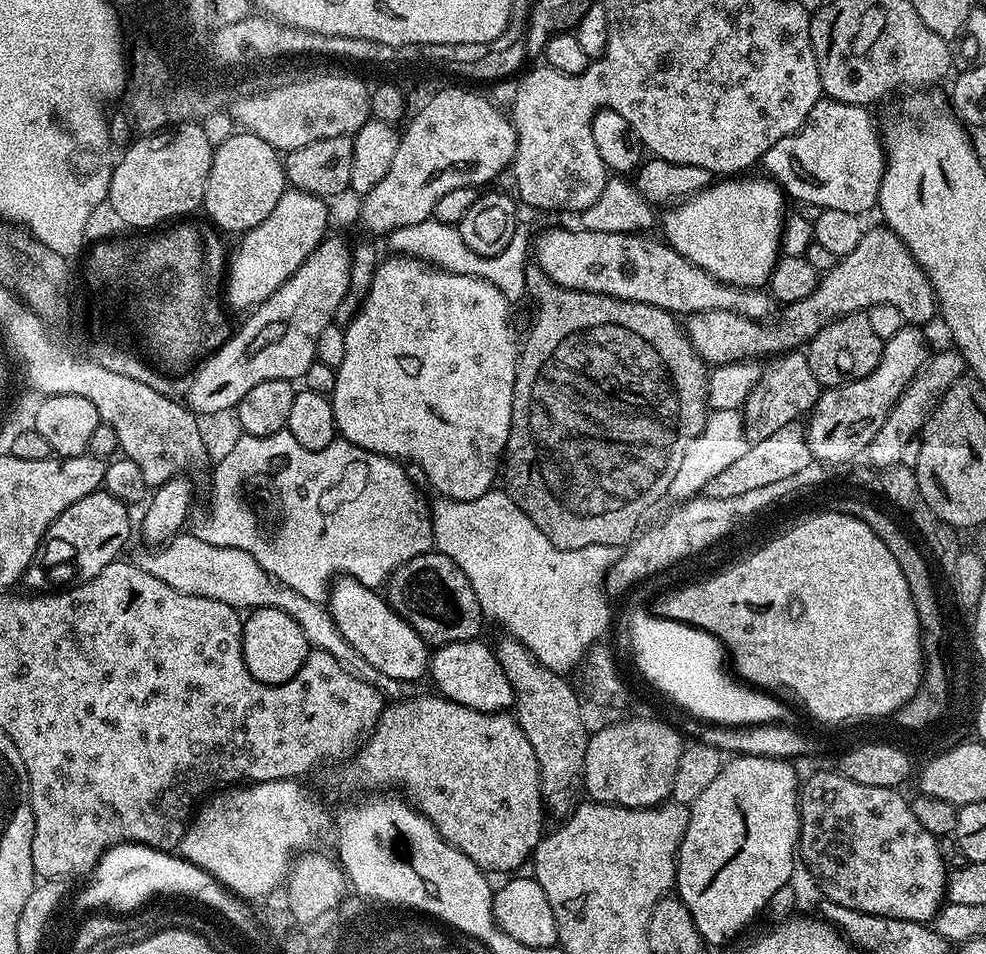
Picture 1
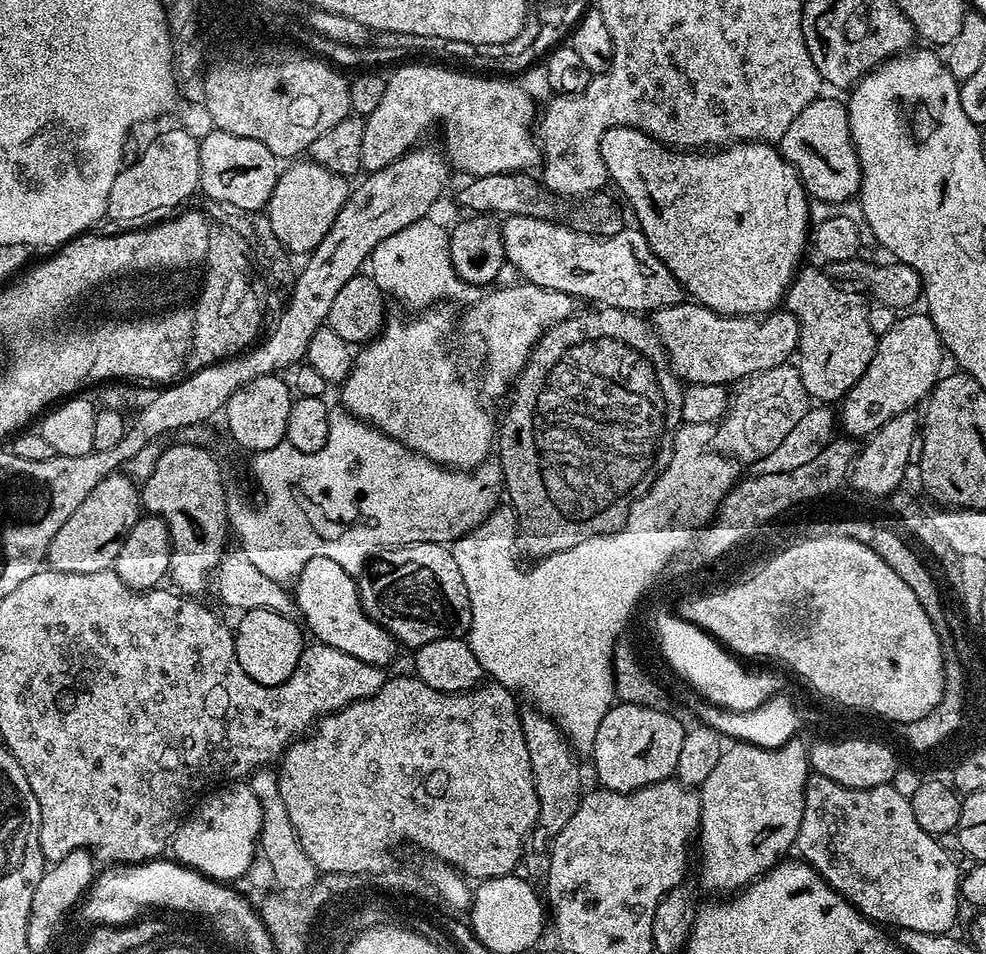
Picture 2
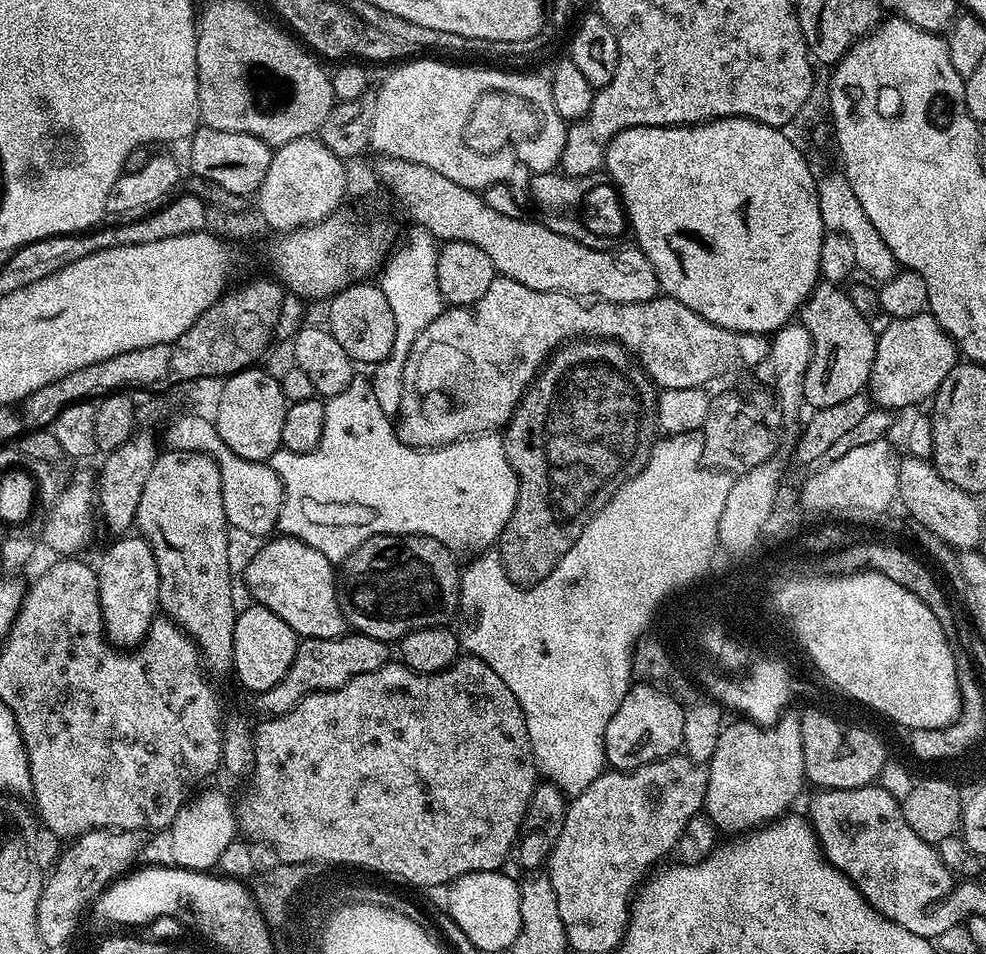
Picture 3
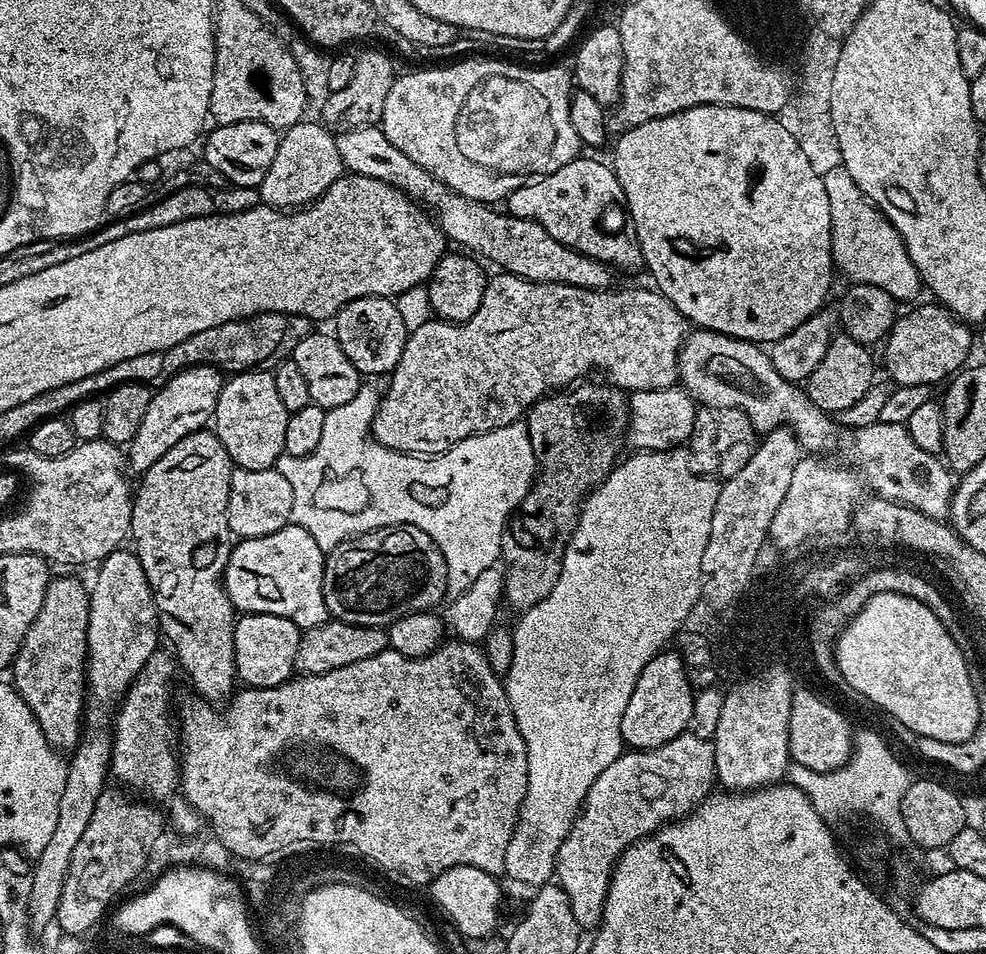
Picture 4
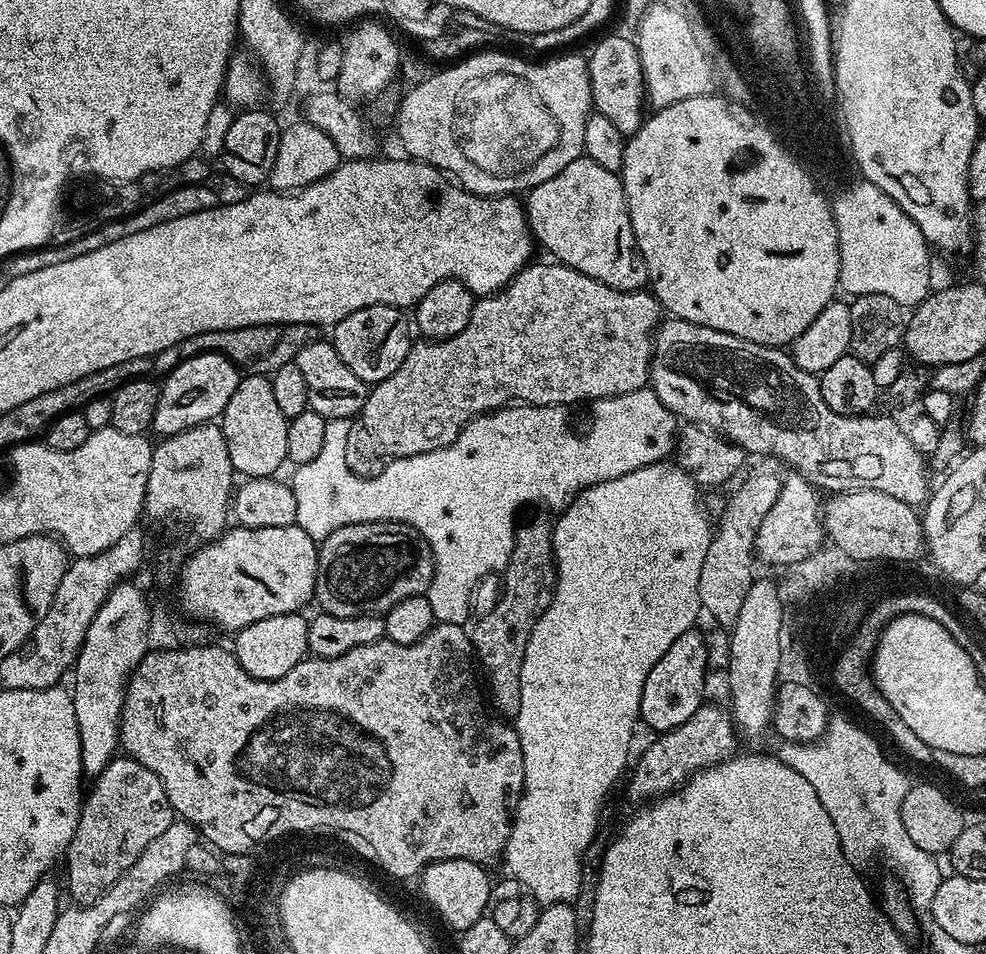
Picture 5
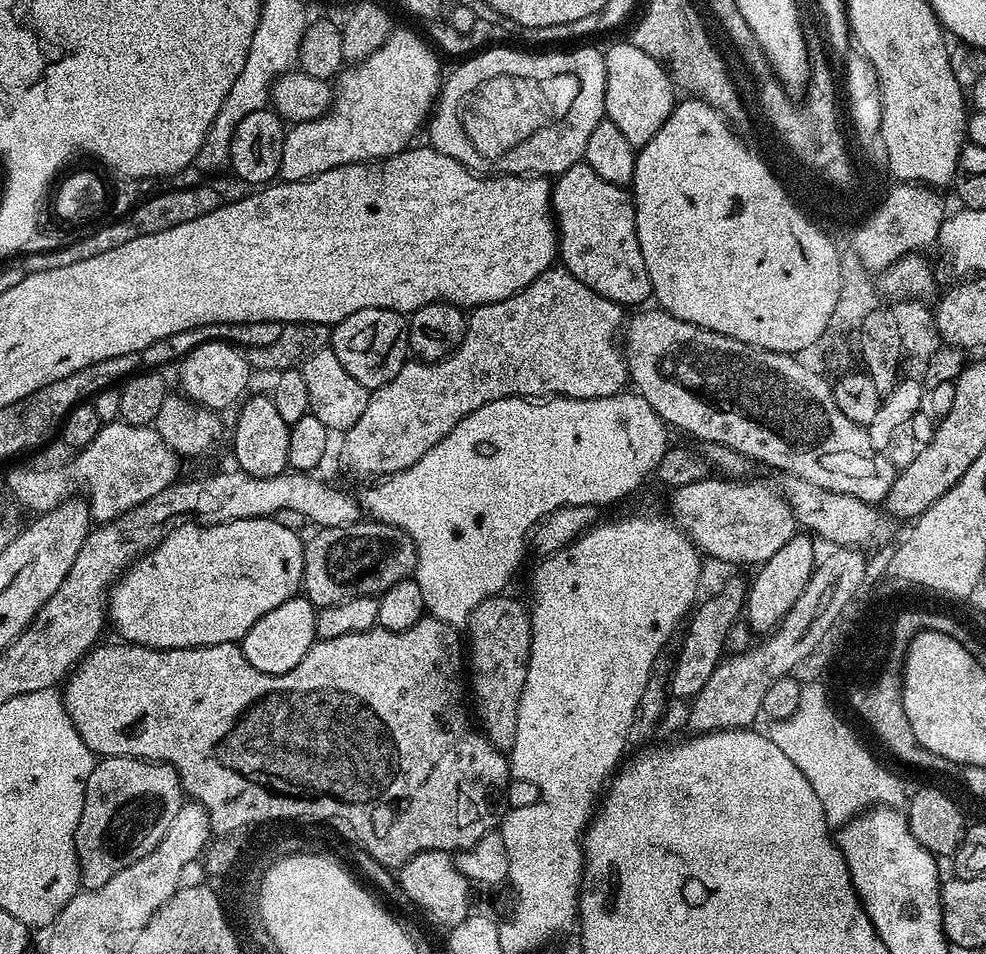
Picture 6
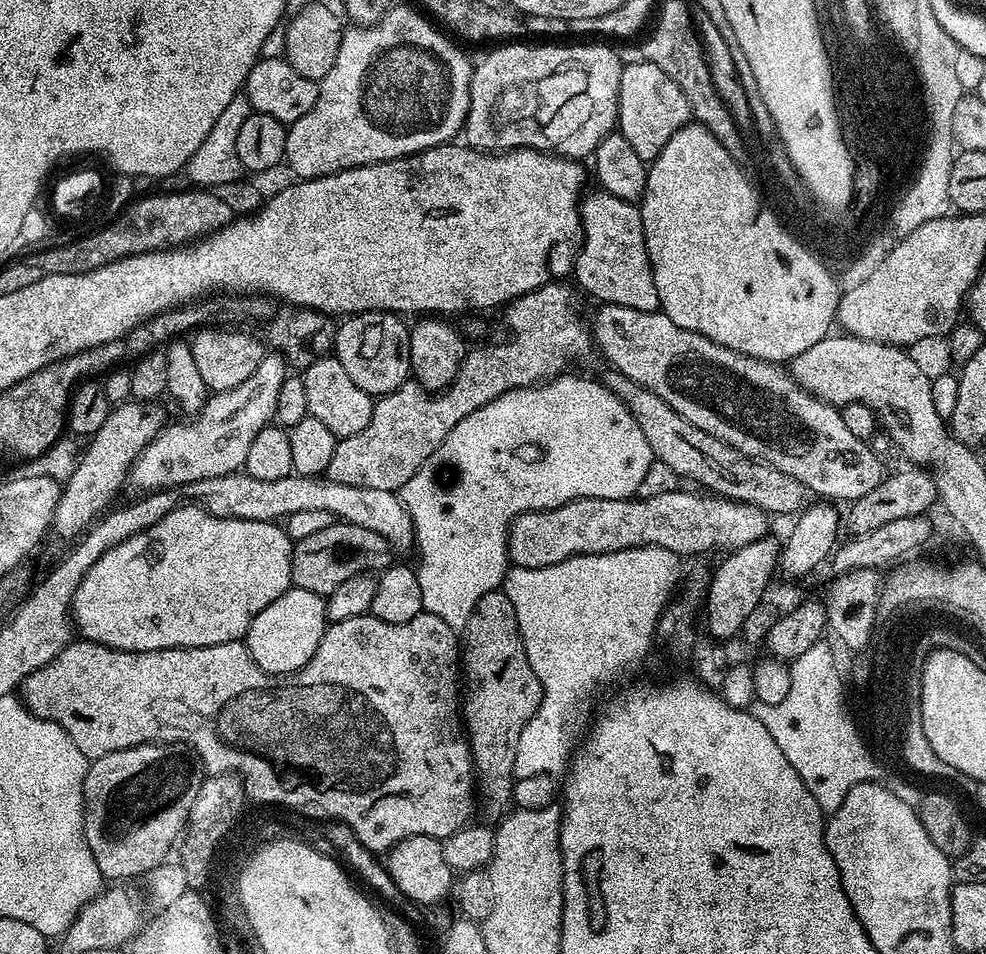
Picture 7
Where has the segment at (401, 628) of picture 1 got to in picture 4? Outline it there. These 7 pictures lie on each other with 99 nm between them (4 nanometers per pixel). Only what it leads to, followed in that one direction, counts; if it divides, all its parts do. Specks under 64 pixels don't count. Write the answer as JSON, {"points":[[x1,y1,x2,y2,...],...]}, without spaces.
{"points":[[288,523,284,528,265,537,241,539,233,547,224,567,224,589,237,613,278,614,290,618,301,630,325,624,330,618,324,601,324,557,326,553,302,530,302,526]]}

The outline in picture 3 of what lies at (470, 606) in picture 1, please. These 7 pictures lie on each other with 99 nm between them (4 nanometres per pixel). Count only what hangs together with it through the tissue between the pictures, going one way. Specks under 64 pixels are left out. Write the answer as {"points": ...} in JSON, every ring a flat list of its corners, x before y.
{"points":[[372,536,366,542,362,542,362,546,358,546,358,550,354,550,344,559,338,572,336,597,340,603,340,609,344,615,347,627,355,630,361,636,378,638,385,642,398,642,406,634,410,634,414,630,445,627,449,623,448,619,455,614,456,607,461,607,462,604,460,595,460,573,462,568,461,565,456,565,456,560,457,557,446,546,442,546,442,542,438,542,429,536]]}

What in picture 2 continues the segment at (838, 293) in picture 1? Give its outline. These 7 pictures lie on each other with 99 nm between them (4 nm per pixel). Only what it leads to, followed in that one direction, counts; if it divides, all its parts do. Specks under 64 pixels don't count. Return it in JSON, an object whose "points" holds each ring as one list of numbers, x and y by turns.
{"points":[[681,302,658,309,651,317,650,323,656,330,656,337,666,350,673,372,685,385,735,385,736,381,750,374,758,374,762,370,774,370,774,366,789,363,800,342,800,327,796,316,787,310,773,310,762,316,724,316,695,302]]}

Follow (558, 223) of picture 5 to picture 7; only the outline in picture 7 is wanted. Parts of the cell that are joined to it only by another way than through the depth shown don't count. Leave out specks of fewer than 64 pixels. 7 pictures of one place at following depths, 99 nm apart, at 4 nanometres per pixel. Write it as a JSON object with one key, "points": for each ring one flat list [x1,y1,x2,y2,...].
{"points":[[603,190,595,191,589,191,580,202,582,239,574,265,575,283,580,283,600,304,657,311,660,306,658,286,654,286,639,207,631,200,614,198,614,194]]}

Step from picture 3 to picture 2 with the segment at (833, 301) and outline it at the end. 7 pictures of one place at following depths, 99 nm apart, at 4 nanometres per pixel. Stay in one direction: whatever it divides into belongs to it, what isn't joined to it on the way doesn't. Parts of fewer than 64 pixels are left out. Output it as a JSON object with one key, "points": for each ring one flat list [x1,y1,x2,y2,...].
{"points":[[801,267,792,277,792,284,782,301,783,307,796,316,800,327,798,345,798,367,802,386,813,401,824,406,832,406,843,401,844,395,851,390,866,374,870,358,874,358,877,329,872,329,872,316,868,304,856,293,831,280,823,267]]}

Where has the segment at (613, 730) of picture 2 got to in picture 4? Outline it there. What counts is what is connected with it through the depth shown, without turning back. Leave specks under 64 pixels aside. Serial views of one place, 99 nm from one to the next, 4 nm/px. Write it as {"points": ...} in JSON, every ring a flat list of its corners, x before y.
{"points":[[676,650,659,652,638,674,634,694,630,694,630,703,626,714,622,714,622,738,632,750,657,748,689,731,692,723,692,703,694,689,688,681,684,659]]}

